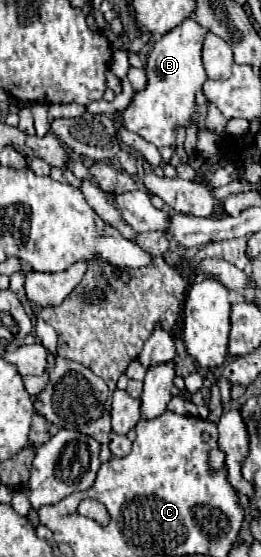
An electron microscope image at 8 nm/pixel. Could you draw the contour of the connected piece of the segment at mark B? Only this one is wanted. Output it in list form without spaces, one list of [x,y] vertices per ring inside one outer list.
[[[187,18],[155,42],[145,64],[147,86],[139,94],[133,94],[129,106],[121,112],[123,128],[135,132],[157,148],[175,146],[177,128],[191,122],[191,114],[195,110],[195,94],[203,88],[207,80],[201,62],[201,46],[205,34],[207,30],[201,28],[195,18]]]

